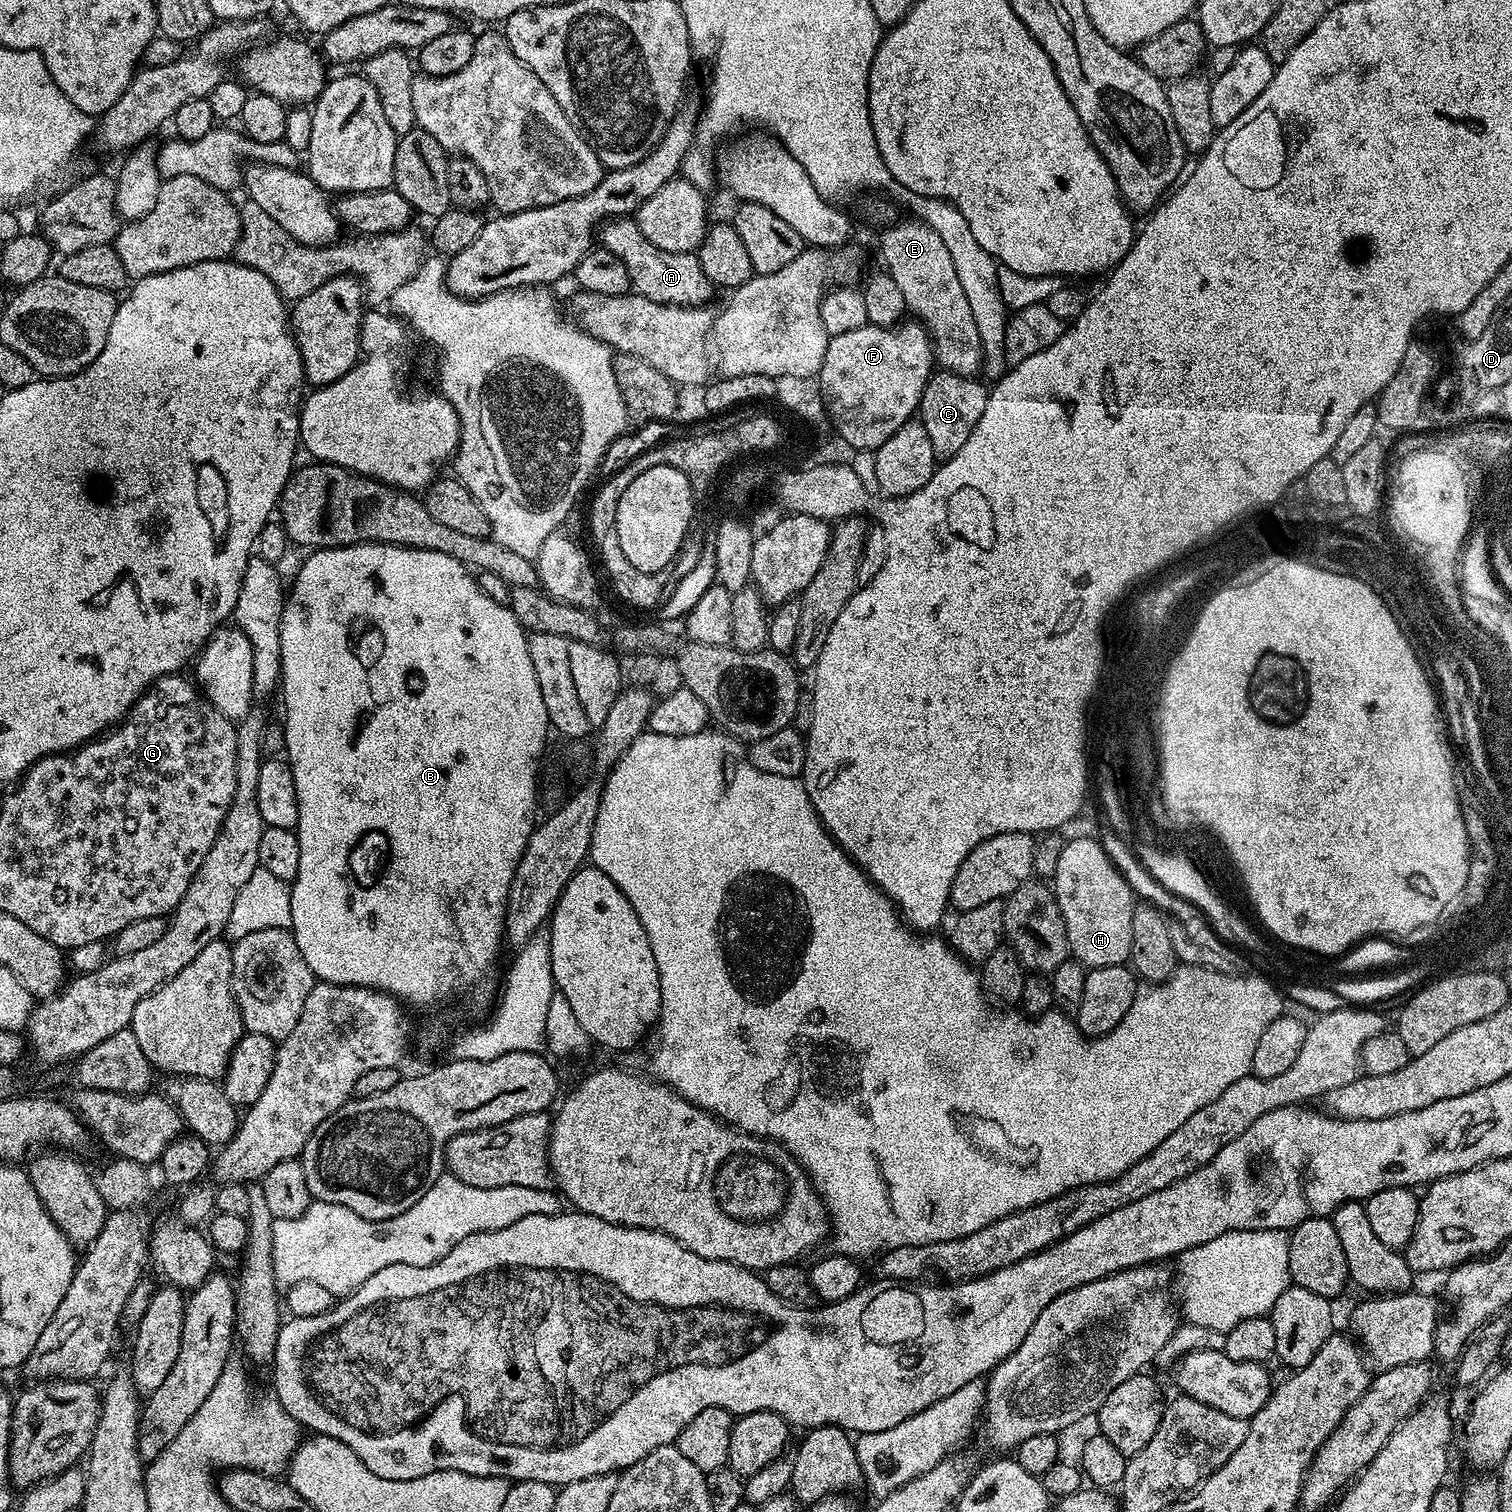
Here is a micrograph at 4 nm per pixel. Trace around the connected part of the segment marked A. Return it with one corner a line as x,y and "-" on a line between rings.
613,218
603,225
598,232
598,240
602,247
614,254
626,266
629,285
635,295
650,298
650,302
676,304
687,308
699,308
709,303
714,286
706,274
702,274
702,266
695,252
671,252
658,250
654,242
646,242
646,234
638,230
635,219

